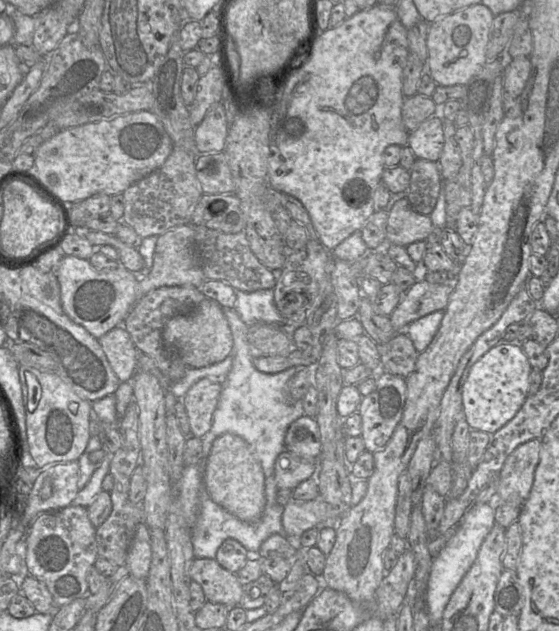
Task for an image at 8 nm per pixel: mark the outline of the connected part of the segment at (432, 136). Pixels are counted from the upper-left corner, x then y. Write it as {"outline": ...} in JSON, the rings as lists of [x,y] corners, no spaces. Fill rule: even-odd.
{"outline":[[[431,116],[409,132],[408,146],[417,159],[438,162],[443,146],[443,119]]]}

